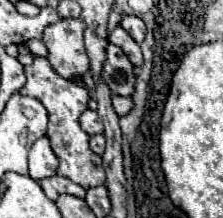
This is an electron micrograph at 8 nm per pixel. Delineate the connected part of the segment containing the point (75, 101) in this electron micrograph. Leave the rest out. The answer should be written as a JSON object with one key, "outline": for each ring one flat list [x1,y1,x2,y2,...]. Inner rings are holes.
{"outline":[[35,57,33,65,25,67,25,75,27,75,27,83,21,87,19,93,39,99,45,105,47,113,49,113,47,139,51,143,53,153,59,159,57,173,71,179,73,183,81,185,83,189,103,185,105,183,105,169,103,169,101,157,95,155,89,149,89,135,79,127,79,115,81,115,81,111,87,109,87,101,89,101,87,89,75,85,69,79,63,79,59,73,53,71,49,61,43,59,43,57]]}

